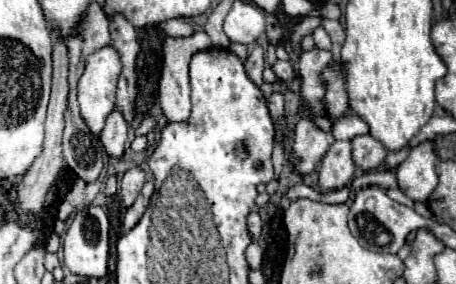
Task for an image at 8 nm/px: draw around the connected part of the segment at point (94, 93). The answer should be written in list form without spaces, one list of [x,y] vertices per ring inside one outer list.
[[[102,47],[98,51],[94,51],[88,59],[86,59],[86,69],[78,81],[78,103],[80,103],[80,115],[84,119],[84,123],[90,127],[90,131],[98,137],[102,127],[104,127],[104,119],[106,115],[114,109],[116,103],[116,83],[120,77],[122,65],[120,65],[120,57],[114,51],[114,47]]]

